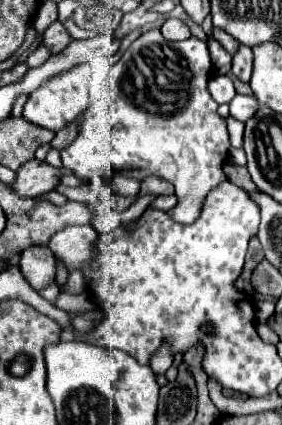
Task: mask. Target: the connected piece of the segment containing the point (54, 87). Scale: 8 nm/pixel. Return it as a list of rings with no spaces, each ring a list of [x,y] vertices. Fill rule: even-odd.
[[[76,65],[76,69],[52,77],[50,83],[42,85],[42,89],[30,93],[22,115],[34,125],[40,125],[50,131],[60,131],[88,107],[88,99],[88,65]]]

